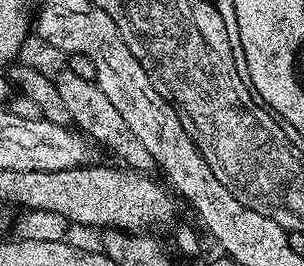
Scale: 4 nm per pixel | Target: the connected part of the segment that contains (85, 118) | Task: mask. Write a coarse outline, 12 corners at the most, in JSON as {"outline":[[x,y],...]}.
{"outline":[[56,73],[73,124],[124,167],[157,168],[147,146],[90,77]]}

